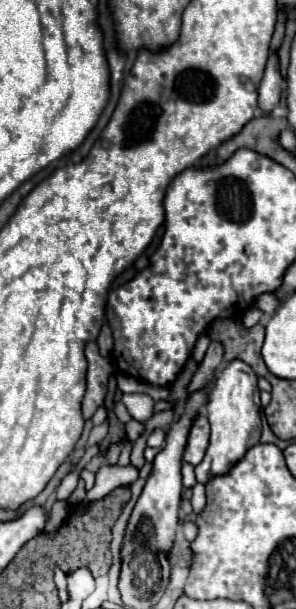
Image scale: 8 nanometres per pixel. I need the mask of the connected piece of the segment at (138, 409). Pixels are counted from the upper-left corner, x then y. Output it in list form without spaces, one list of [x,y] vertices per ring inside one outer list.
[[[125,393],[121,399],[133,419],[149,419],[153,415],[153,399],[143,393]]]

